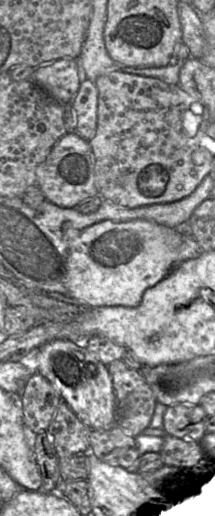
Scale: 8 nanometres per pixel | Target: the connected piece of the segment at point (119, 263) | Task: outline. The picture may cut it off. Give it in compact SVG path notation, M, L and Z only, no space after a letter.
M145 219L94 223L72 240L66 263L67 295L84 307L137 307L144 291L176 265L183 232Z

